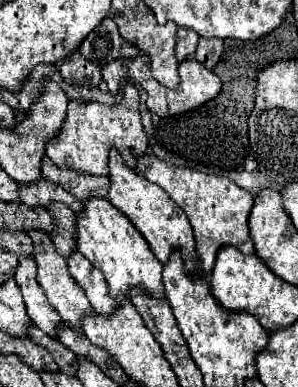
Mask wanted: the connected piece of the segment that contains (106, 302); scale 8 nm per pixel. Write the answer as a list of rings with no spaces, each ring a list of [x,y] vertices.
[[[71,252],[67,256],[67,266],[73,280],[85,290],[91,306],[99,314],[105,314],[105,316],[111,314],[115,306],[113,306],[113,298],[109,296],[109,286],[105,286],[105,276],[79,252]]]

